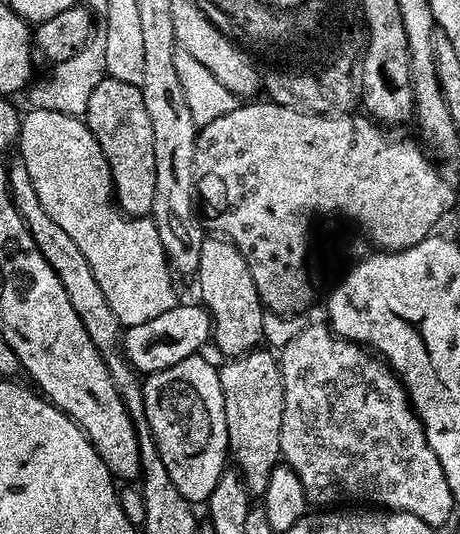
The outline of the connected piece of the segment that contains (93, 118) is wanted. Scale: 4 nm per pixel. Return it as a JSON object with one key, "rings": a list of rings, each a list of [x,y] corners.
{"rings":[[[103,76],[92,90],[92,98],[88,98],[84,119],[96,142],[100,142],[100,150],[104,150],[114,179],[117,207],[131,218],[149,217],[156,195],[156,150],[152,150],[152,118],[144,107],[141,87]]]}

